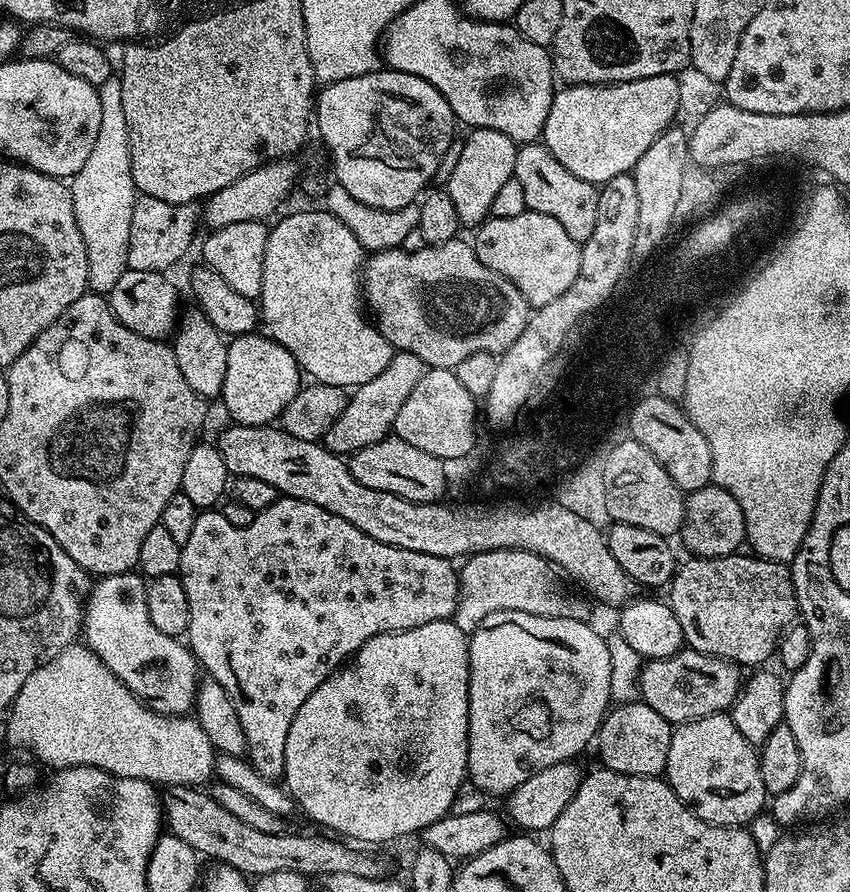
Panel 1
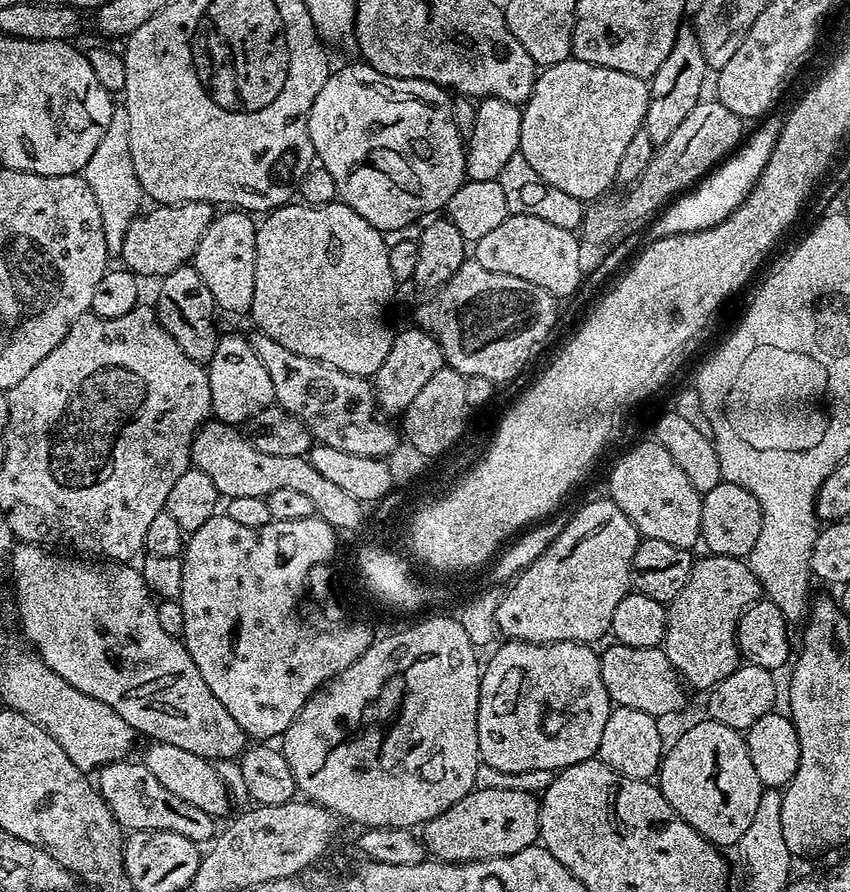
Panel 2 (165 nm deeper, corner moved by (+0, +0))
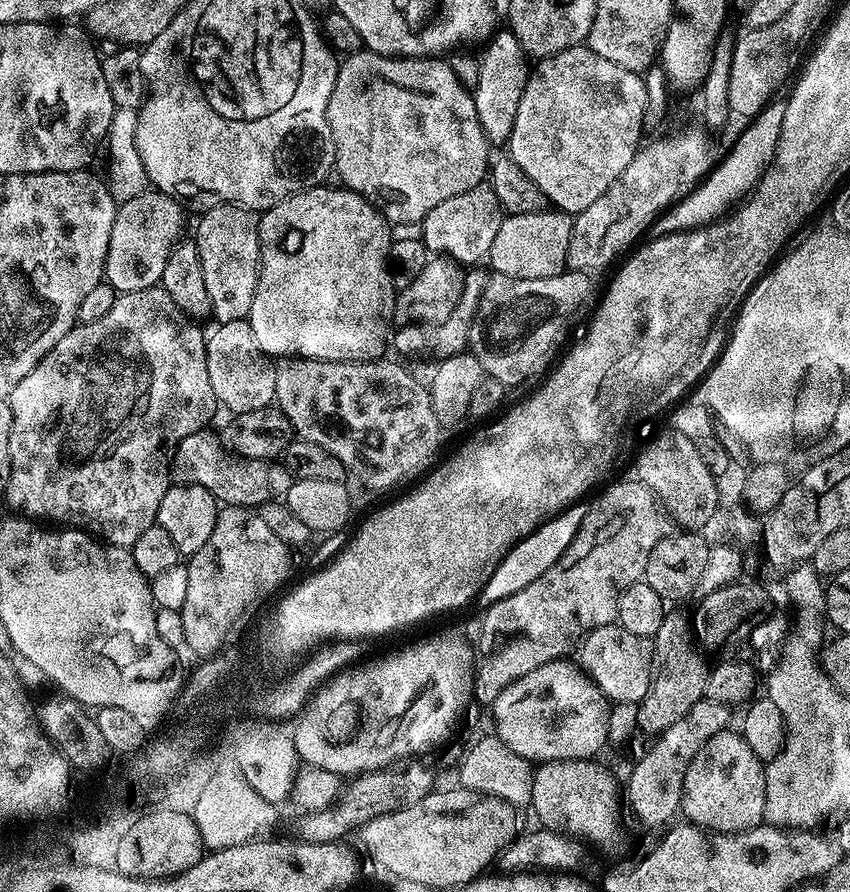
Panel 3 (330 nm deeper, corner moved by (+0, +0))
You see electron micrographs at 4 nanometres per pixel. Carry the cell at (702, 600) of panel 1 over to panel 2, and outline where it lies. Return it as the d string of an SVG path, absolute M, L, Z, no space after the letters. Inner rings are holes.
M704 554L693 563L686 586L667 605L668 621L662 645L666 658L670 658L685 685L711 690L740 667L737 628L744 612L761 596L760 582L747 559Z

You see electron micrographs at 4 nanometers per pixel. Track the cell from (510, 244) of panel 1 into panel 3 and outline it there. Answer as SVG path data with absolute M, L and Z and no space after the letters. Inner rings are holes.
M559 210L505 215L486 257L487 263L492 263L491 271L495 275L510 278L546 278L556 275L564 264L572 222L573 217L569 213Z

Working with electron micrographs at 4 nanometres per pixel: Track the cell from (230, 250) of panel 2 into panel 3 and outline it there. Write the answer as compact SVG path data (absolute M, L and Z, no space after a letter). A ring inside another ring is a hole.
M216 204L201 216L194 243L212 307L211 319L216 324L247 320L260 277L260 216L237 204Z

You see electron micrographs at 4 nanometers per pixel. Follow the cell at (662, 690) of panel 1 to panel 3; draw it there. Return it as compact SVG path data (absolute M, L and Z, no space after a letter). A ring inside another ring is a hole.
M613 622L584 633L578 641L575 656L579 671L612 704L637 705L646 694L646 686L650 684L652 661L652 641L649 637L630 634L630 630Z

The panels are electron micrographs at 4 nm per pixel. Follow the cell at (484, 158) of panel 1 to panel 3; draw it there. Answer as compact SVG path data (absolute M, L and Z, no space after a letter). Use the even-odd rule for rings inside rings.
M510 30L503 31L493 31L490 39L484 44L489 43L485 46L484 53L479 53L478 86L474 90L476 117L484 136L492 146L507 145L508 135L512 132L514 118L518 112L518 102L522 102L522 90L526 90L530 71L529 57L522 50L518 38L514 38Z

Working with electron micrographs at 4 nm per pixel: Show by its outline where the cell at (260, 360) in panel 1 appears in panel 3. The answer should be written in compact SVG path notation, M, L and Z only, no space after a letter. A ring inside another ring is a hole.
M248 321L216 324L213 329L206 340L206 362L217 405L221 409L229 408L232 414L269 407L276 399L276 364L273 357L267 356L258 346Z

